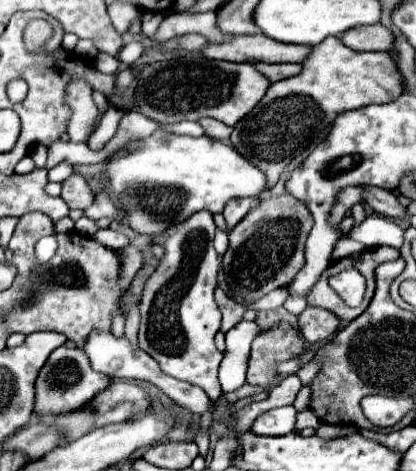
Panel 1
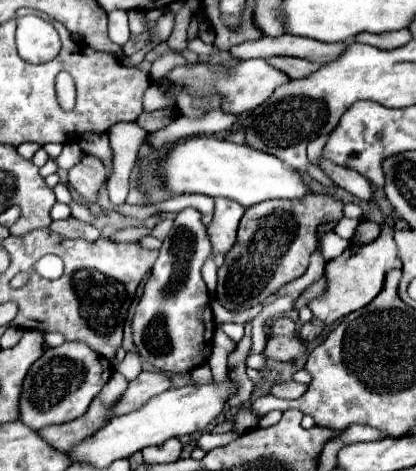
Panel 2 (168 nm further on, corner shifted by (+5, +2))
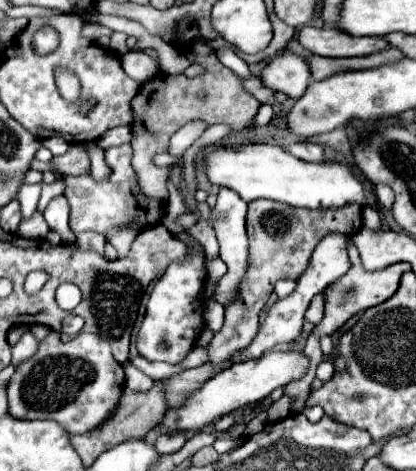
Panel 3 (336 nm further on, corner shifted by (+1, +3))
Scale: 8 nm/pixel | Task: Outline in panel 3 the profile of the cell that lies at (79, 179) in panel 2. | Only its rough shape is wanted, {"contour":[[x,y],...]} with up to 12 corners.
{"contour":[[70,145],[54,157],[58,173],[82,175],[90,169],[88,145]]}

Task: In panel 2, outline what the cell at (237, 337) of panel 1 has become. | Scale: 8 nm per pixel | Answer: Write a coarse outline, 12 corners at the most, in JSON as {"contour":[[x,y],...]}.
{"contour":[[218,324],[224,334],[240,342],[244,338],[242,324]]}

